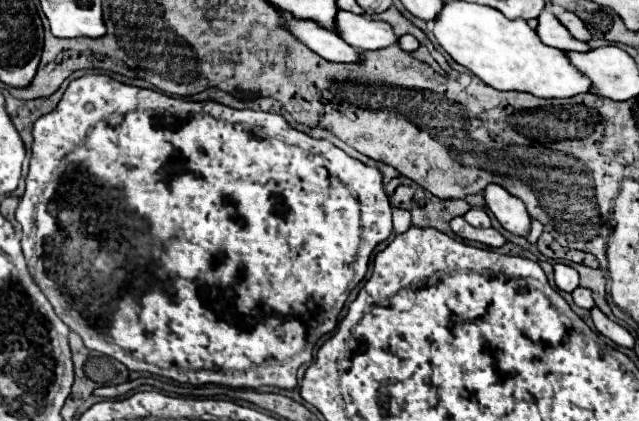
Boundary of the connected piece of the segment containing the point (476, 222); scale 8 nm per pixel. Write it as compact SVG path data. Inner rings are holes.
M472 208L464 214L464 220L474 226L474 228L488 228L490 226L490 218L482 208Z

